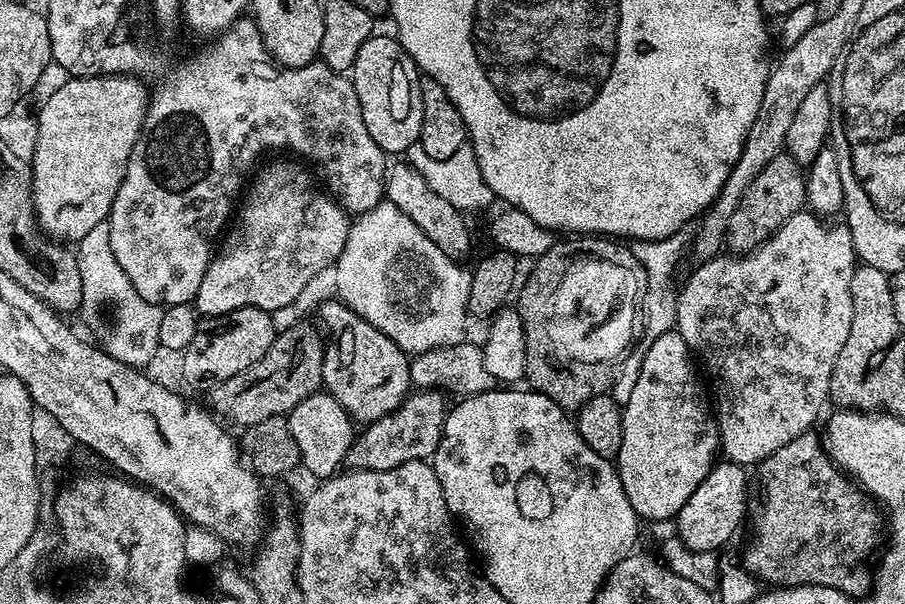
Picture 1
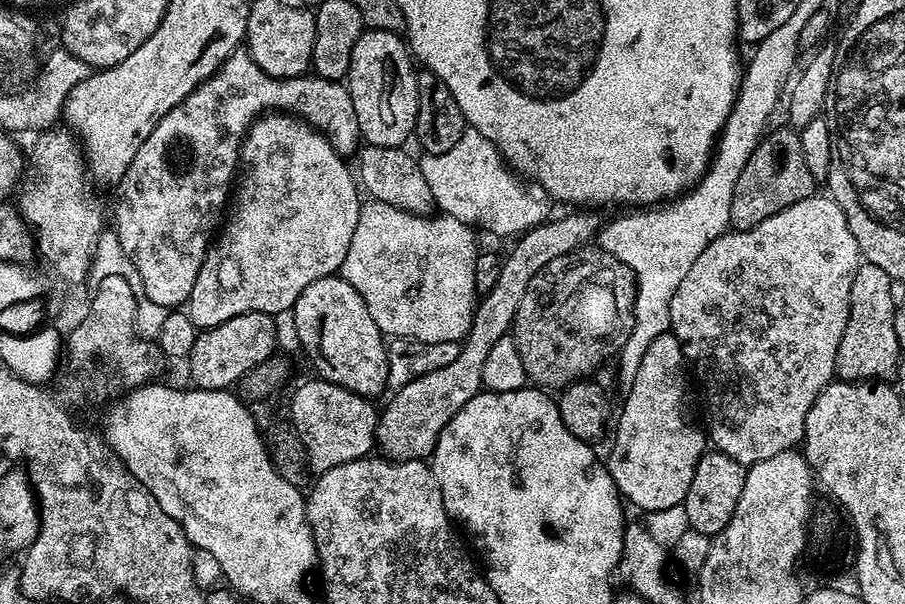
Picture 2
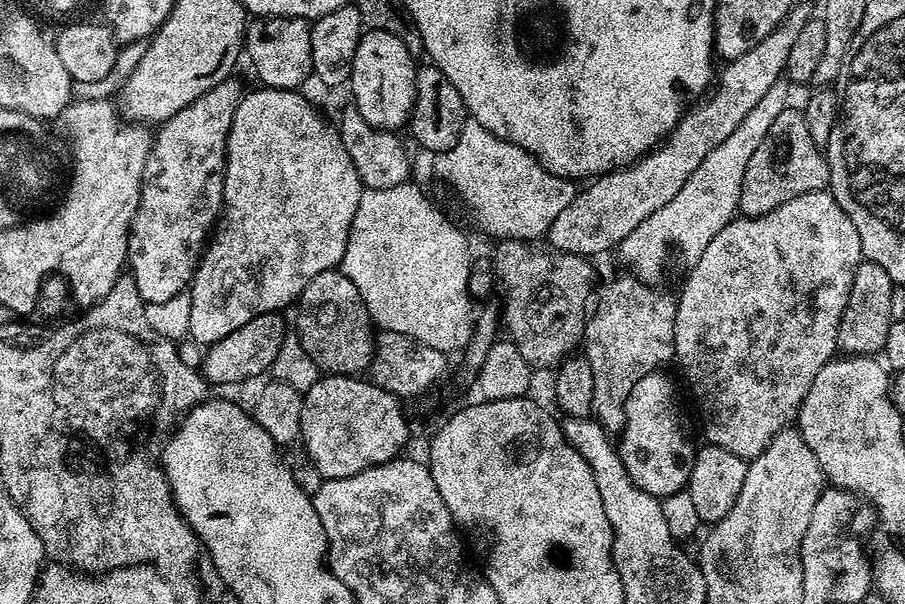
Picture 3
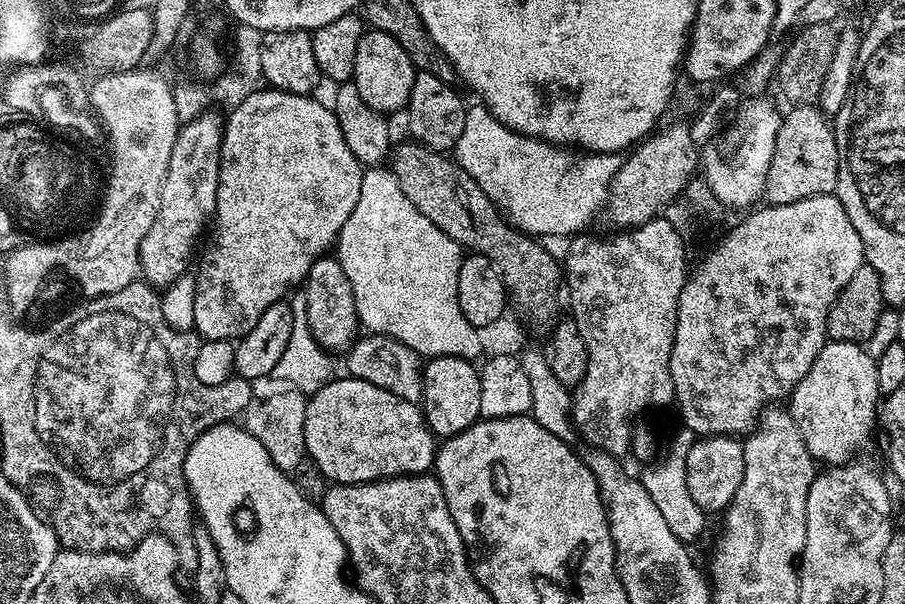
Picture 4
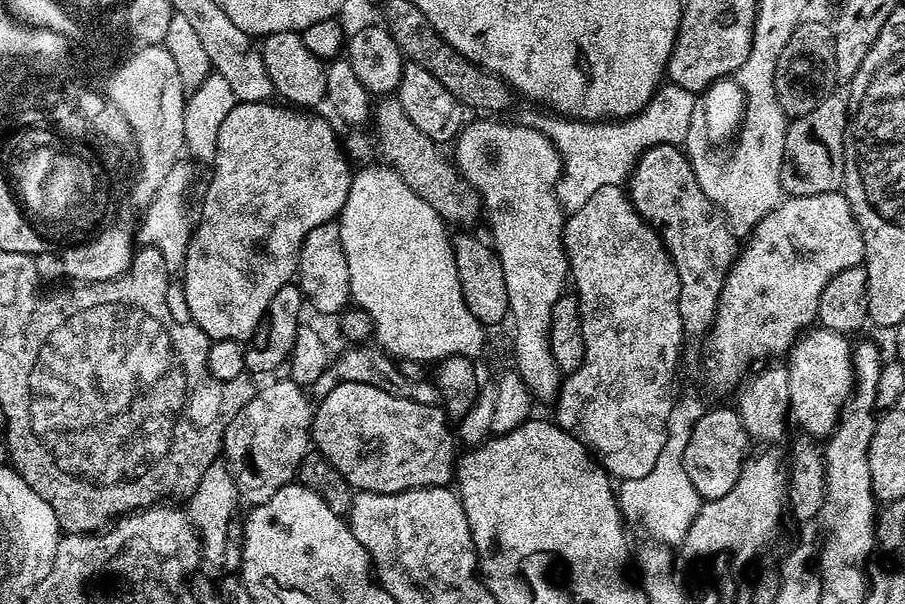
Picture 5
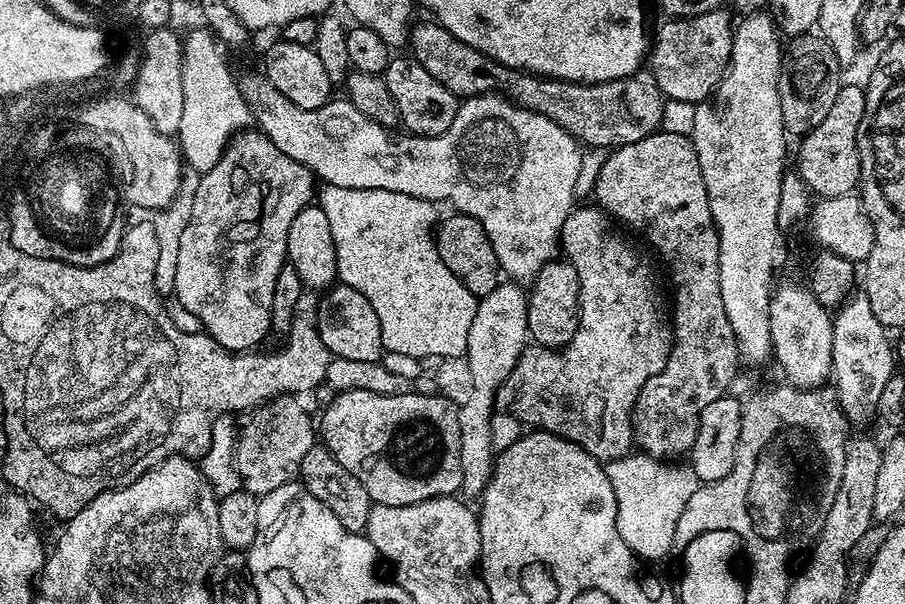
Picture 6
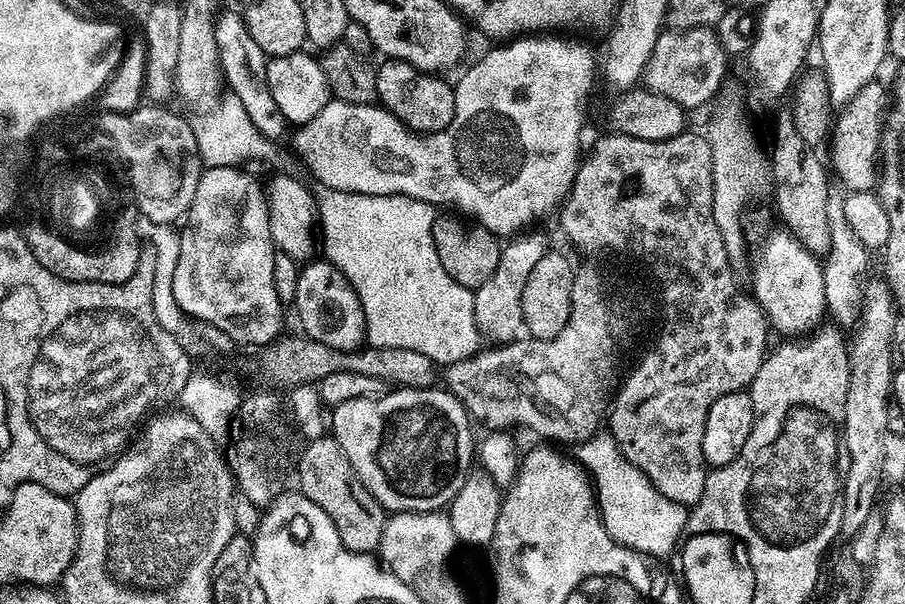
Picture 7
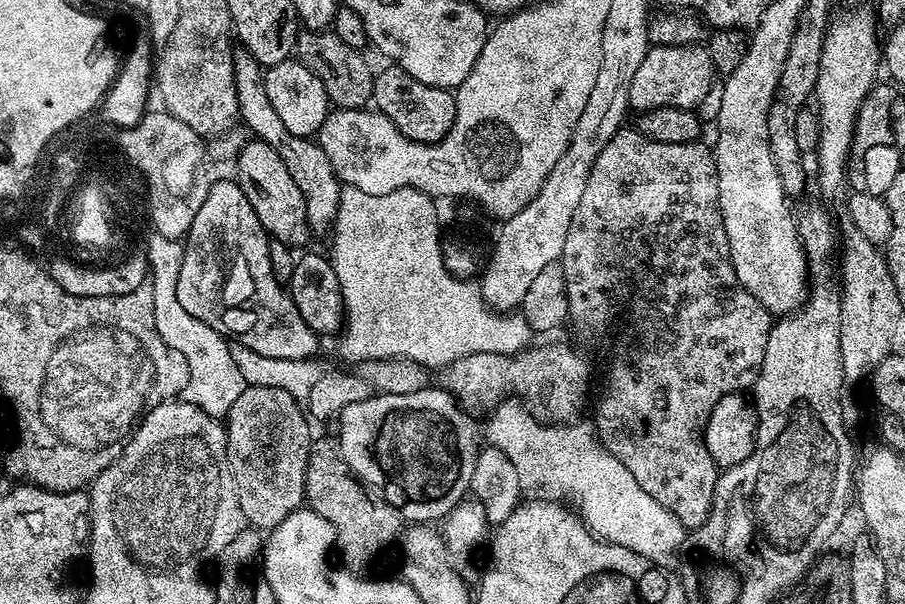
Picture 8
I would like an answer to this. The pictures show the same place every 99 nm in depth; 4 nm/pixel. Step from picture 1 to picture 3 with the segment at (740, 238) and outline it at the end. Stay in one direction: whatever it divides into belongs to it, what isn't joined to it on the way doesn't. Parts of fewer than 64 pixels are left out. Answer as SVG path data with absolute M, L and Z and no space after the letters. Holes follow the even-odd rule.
M789 106L782 110L782 114L778 114L778 118L774 118L770 134L762 138L758 150L754 150L754 154L750 154L750 162L746 162L738 212L740 216L761 216L782 206L782 202L790 202L790 198L823 192L828 187L828 162L825 153L821 145L810 138L803 111L799 107Z

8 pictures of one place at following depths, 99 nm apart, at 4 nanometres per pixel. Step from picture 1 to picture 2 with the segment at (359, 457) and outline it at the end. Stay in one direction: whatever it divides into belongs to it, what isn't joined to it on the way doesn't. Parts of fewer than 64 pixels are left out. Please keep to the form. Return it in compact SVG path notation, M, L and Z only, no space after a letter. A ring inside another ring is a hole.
M595 211L565 212L568 213L557 220L549 218L538 227L531 228L513 243L516 245L512 253L503 257L498 282L494 282L489 292L479 297L476 310L472 313L472 329L463 341L458 358L450 362L450 366L442 366L442 370L430 370L430 374L422 374L391 393L392 401L382 408L376 425L375 447L381 448L384 451L381 453L387 459L427 461L431 457L446 422L450 422L450 418L454 418L454 414L458 414L458 410L462 410L470 398L482 391L482 366L486 366L490 346L494 346L498 338L509 335L512 320L518 314L518 302L522 302L522 294L526 294L530 278L534 278L542 266L554 262L554 258L595 241L602 227L602 220L592 213Z

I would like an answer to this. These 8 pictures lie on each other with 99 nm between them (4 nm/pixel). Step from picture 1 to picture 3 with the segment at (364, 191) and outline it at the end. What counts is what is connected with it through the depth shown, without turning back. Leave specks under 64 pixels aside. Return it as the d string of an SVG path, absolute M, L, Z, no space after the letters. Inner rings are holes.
M236 78L223 80L221 84L214 86L214 90L202 94L202 98L178 110L178 114L159 125L155 133L152 149L148 151L144 167L140 205L128 231L126 261L132 280L138 286L138 294L144 299L145 305L167 302L175 295L185 292L192 283L206 241L219 221L224 206L224 159L228 149L230 126L234 122L234 110L238 110L241 95L242 87L240 88Z

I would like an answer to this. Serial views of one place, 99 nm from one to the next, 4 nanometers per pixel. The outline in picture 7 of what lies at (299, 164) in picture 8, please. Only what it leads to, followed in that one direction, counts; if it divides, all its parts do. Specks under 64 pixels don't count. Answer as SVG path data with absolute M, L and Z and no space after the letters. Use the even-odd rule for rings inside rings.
M221 11L217 15L214 26L214 42L218 42L220 71L226 86L228 82L227 89L242 102L251 121L266 138L283 141L286 121L284 115L276 111L274 98L270 94L270 82L266 82L266 66L270 58L260 49L258 42L254 42L244 17L239 11Z

